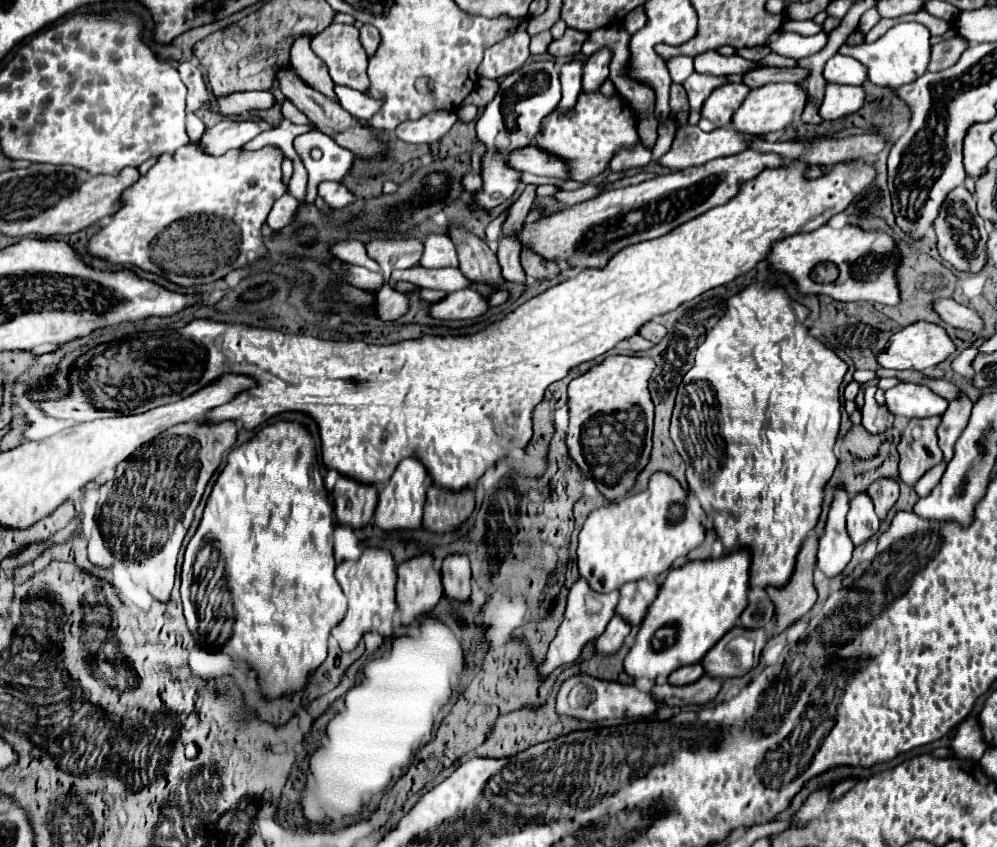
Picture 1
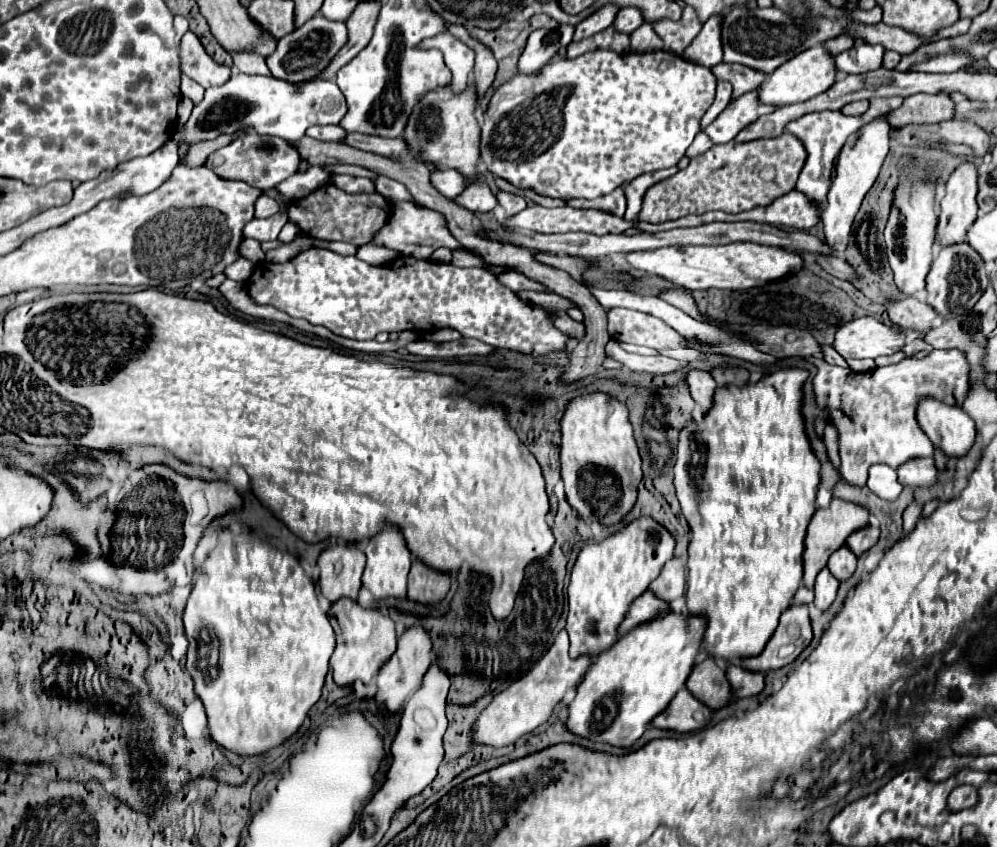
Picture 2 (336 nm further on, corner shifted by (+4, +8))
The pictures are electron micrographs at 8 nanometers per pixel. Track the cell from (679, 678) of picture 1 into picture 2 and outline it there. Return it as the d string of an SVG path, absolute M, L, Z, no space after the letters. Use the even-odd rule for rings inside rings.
M711 656L693 668L685 686L691 694L695 694L695 698L699 698L699 702L711 710L725 708L733 702L731 684L727 682L725 670L721 670Z

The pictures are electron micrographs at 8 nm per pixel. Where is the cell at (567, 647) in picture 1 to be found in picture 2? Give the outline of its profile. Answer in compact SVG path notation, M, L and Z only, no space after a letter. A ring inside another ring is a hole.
M561 630L553 646L543 654L543 658L525 676L521 676L509 688L499 692L493 698L493 702L479 714L479 718L471 728L473 732L471 742L475 746L503 748L517 742L523 734L533 732L535 728L539 728L543 722L549 720L553 708L561 702L565 692L581 682L589 664L591 664L591 658L573 660L569 656L569 638L567 638L567 632Z

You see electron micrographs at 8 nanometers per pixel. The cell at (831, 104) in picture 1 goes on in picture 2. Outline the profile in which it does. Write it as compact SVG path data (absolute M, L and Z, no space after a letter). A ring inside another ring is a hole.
M859 100L859 102L851 102L847 106L843 106L843 114L849 114L849 116L861 116L865 110L869 108L869 102L867 100Z

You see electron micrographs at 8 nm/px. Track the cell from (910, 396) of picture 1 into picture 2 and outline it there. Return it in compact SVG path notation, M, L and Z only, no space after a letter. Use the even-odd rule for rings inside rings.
M925 398L919 404L917 420L931 438L933 448L941 450L947 458L963 458L975 444L975 422L961 406L947 406Z

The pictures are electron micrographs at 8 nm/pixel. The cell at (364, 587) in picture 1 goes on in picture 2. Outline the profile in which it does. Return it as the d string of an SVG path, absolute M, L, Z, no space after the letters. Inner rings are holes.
M347 598L337 600L329 610L329 622L335 630L337 646L331 656L331 668L333 668L333 680L337 686L349 686L353 682L369 684L371 678L381 670L383 662L391 658L395 652L395 624L389 618L387 610L363 610L357 602L351 602Z

